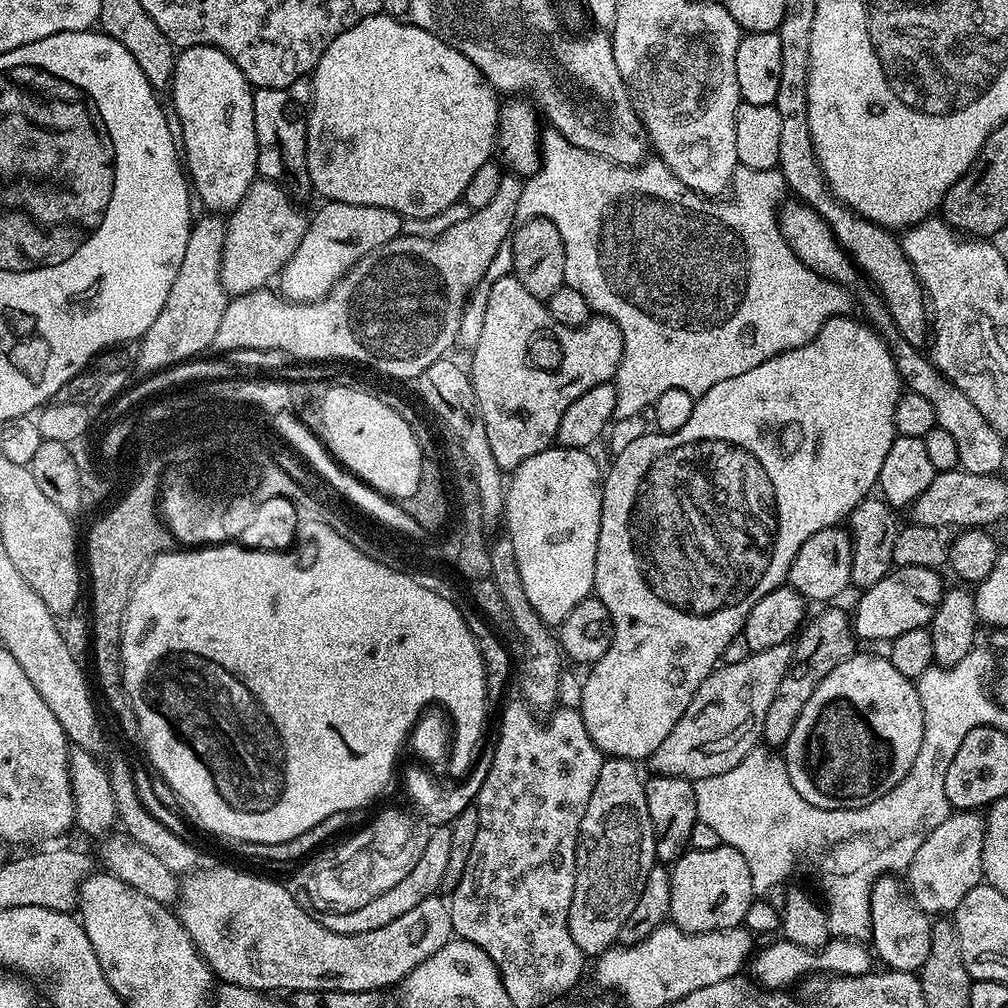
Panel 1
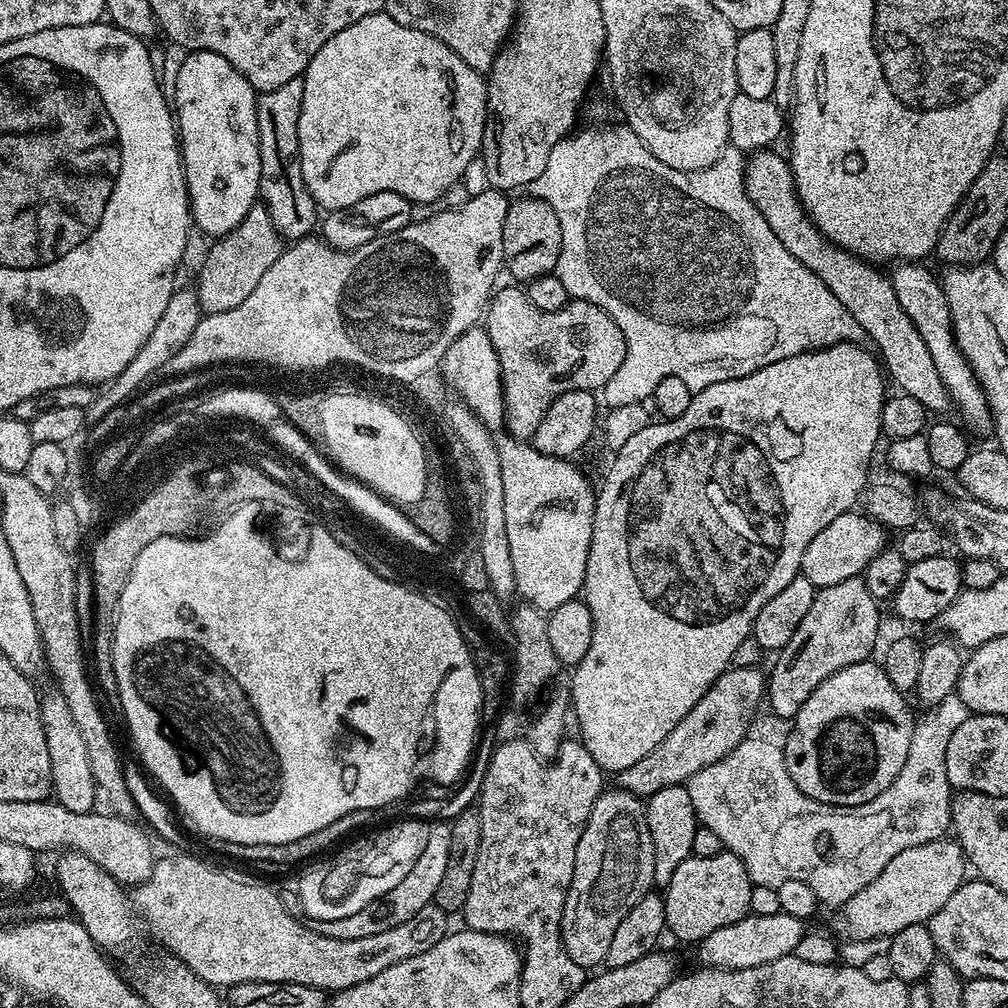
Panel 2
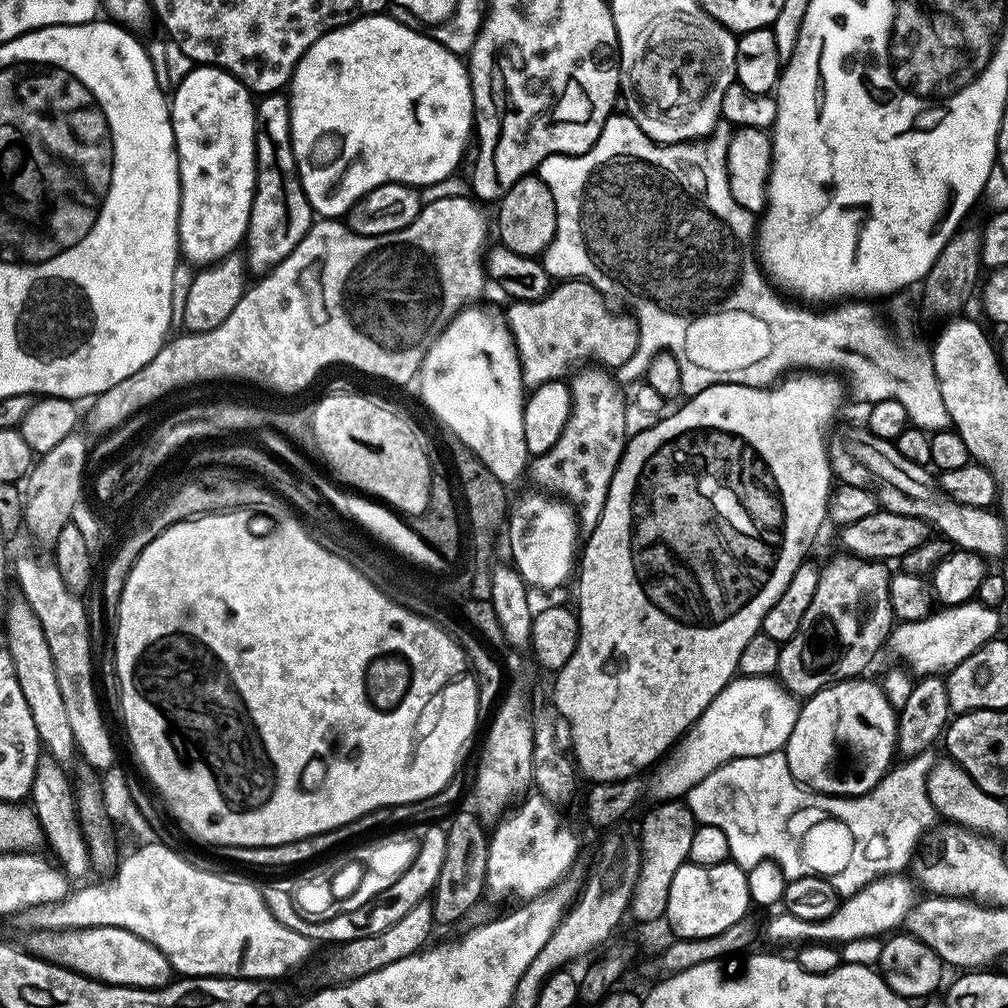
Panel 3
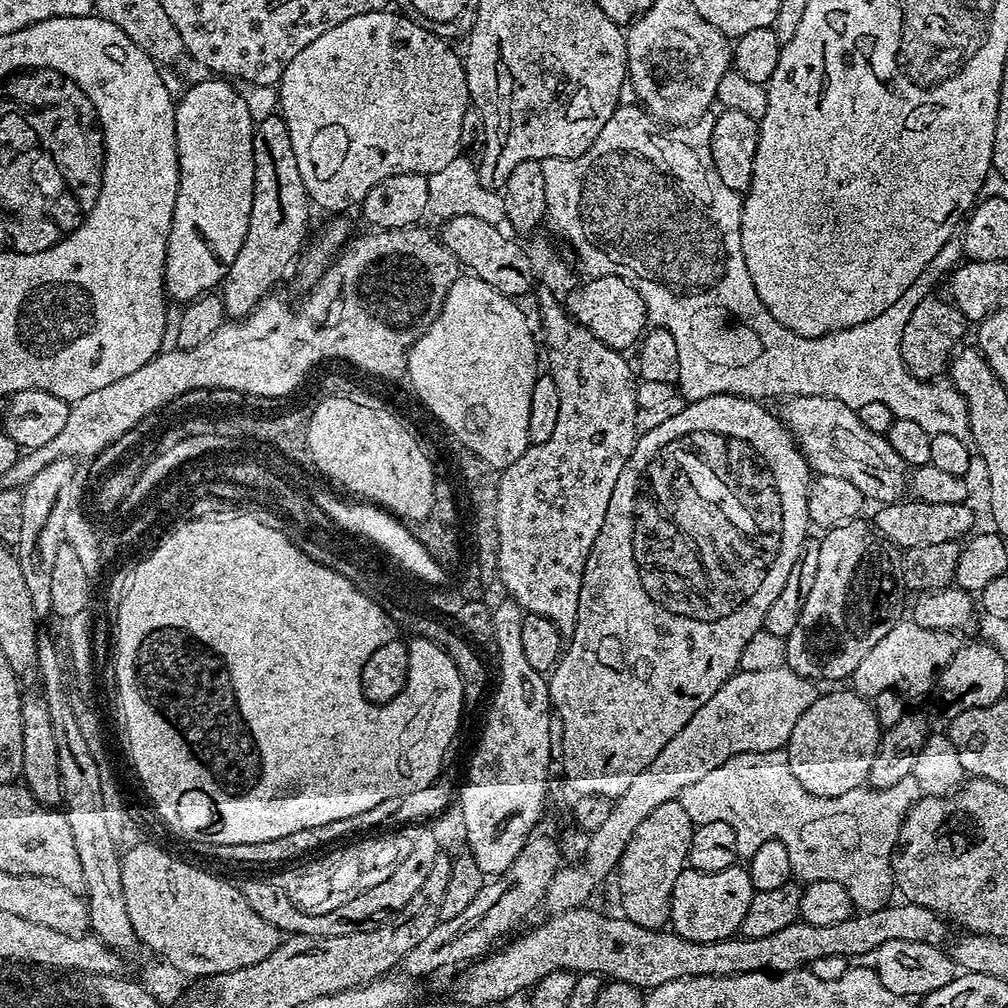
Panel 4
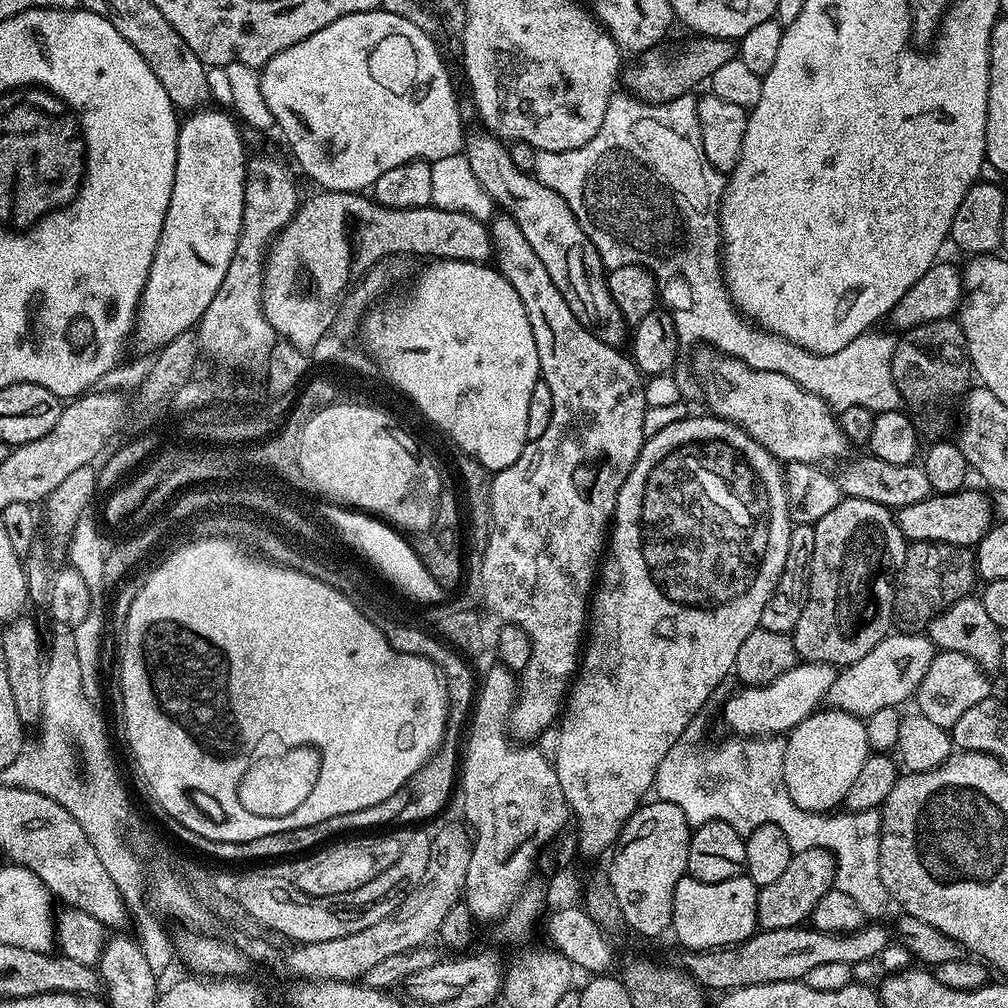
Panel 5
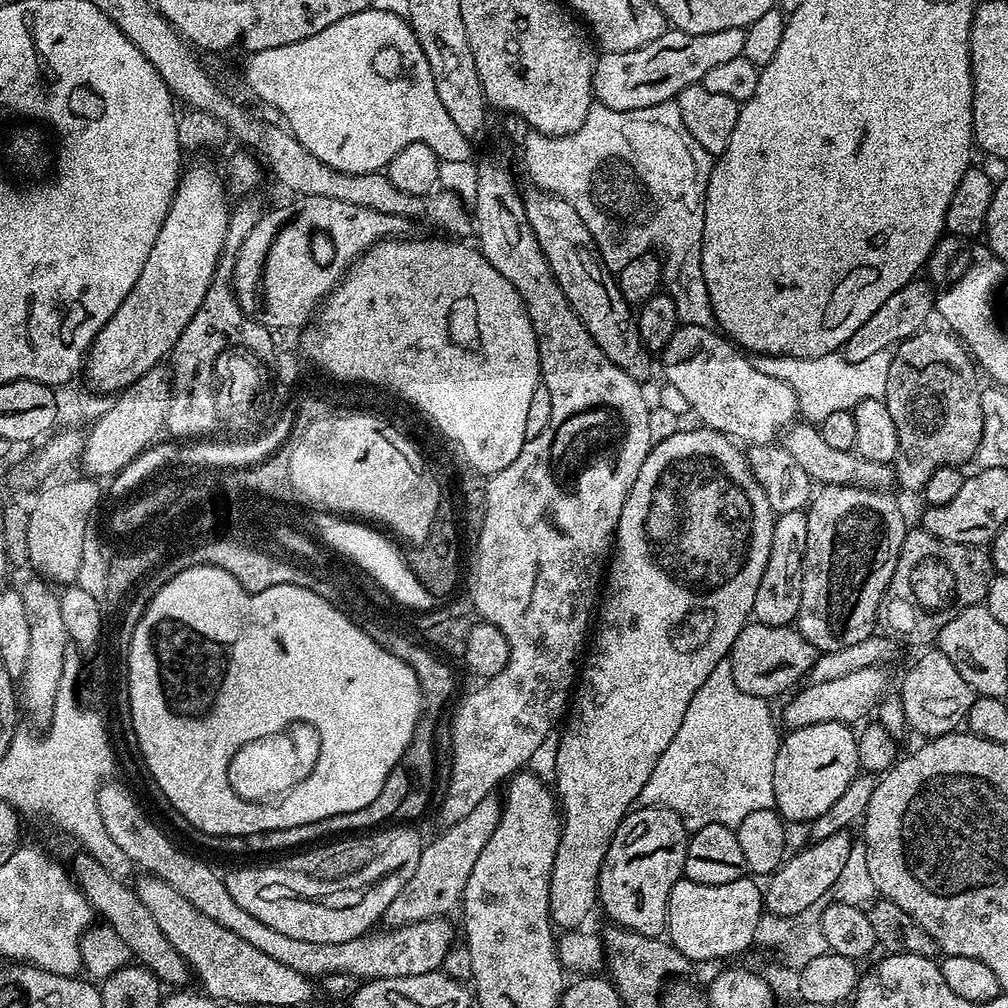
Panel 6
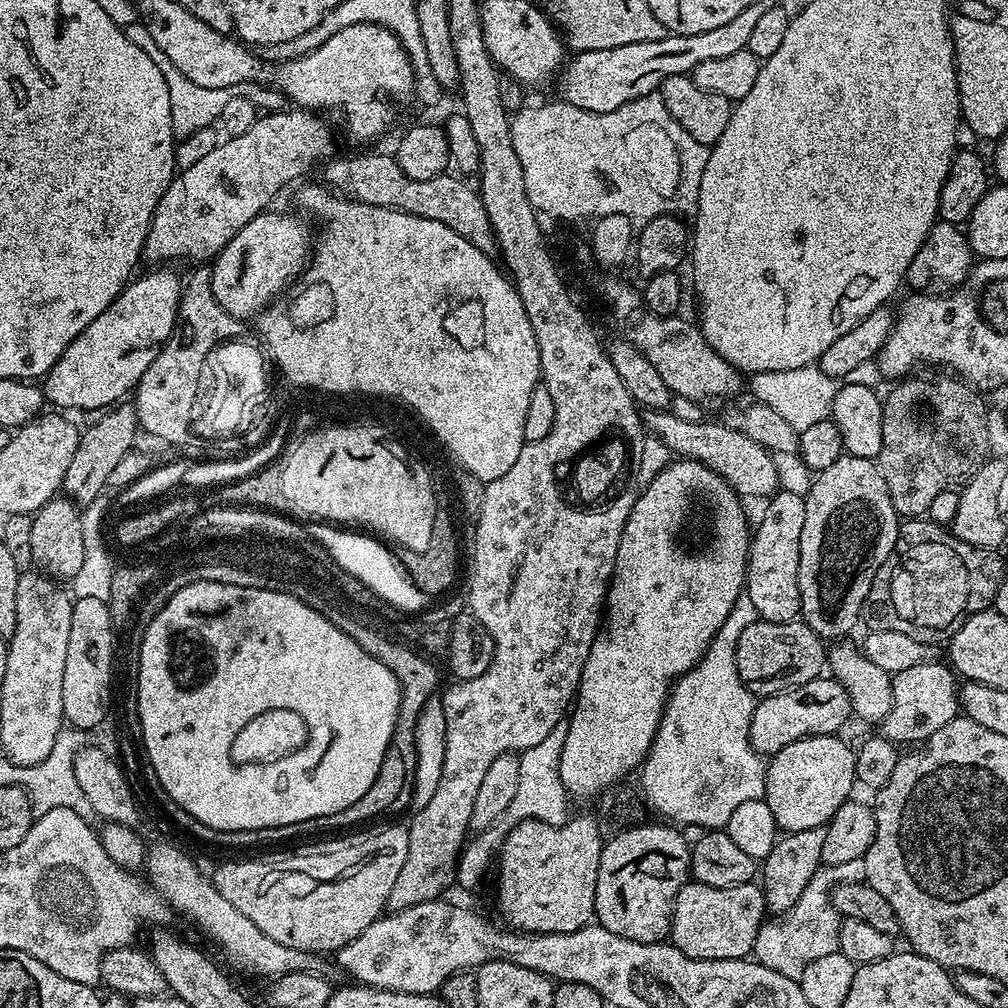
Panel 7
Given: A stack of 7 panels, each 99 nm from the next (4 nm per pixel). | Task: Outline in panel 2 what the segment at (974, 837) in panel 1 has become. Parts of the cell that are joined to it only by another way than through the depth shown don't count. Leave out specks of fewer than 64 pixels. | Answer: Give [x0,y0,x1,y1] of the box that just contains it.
[835,838,966,941]

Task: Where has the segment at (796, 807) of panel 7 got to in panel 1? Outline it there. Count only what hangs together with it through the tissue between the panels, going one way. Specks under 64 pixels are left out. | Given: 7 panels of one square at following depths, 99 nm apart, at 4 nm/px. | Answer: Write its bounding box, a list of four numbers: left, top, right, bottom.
[782,655,924,810]

